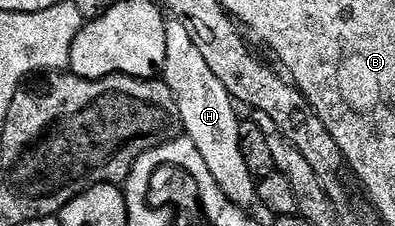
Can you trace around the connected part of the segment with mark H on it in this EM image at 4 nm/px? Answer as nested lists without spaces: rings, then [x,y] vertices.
[[[174,18],[167,20],[165,66],[161,76],[167,81],[169,90],[173,90],[186,139],[191,140],[197,150],[201,150],[201,158],[205,158],[209,174],[213,174],[213,180],[217,182],[217,186],[221,186],[227,200],[244,210],[256,207],[257,177],[249,174],[249,166],[245,166],[245,157],[241,154],[241,116],[235,113],[236,101],[231,99],[225,86],[217,82],[213,70],[209,70],[201,50],[197,50],[193,38],[189,38],[189,30],[185,30],[183,23]]]

